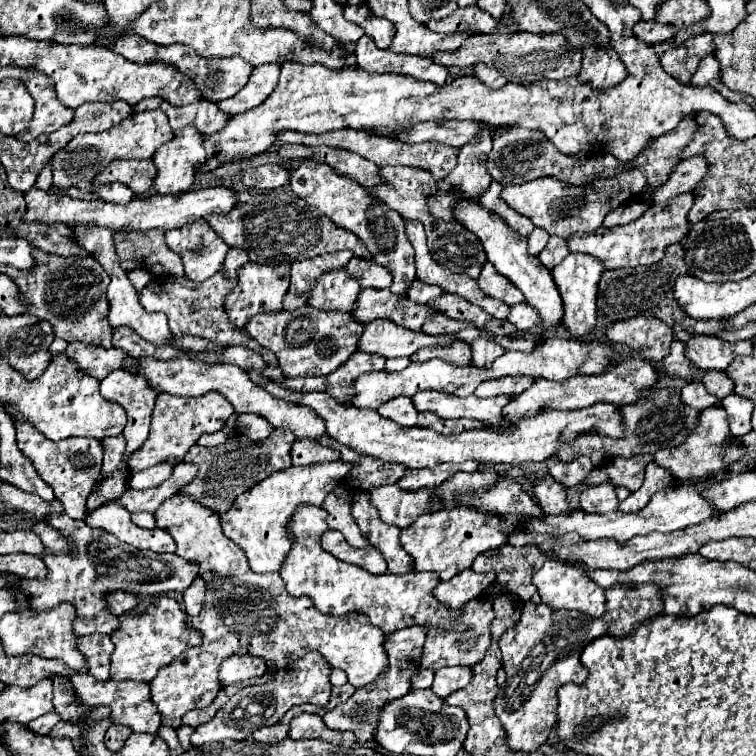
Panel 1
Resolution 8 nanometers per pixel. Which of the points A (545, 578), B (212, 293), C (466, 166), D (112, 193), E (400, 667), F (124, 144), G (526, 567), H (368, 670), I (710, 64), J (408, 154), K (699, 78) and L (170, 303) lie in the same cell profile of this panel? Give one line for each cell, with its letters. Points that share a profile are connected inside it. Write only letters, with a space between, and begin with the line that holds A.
A
B L
C
D F
E
G
H
I K
J

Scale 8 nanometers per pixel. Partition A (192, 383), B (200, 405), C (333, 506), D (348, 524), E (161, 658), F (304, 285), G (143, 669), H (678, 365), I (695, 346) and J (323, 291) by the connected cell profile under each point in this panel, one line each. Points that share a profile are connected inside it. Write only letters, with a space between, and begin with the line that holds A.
A
B
C D
E G
F
H
I
J

